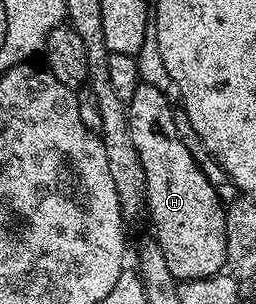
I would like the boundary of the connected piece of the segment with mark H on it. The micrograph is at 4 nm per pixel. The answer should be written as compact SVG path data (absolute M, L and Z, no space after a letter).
M139 81L136 92L132 92L126 107L128 112L128 128L132 128L132 144L136 144L136 152L140 152L140 164L144 164L146 177L146 204L148 218L154 221L153 237L158 239L164 252L164 260L168 260L168 268L172 276L181 281L207 278L219 273L226 264L226 233L224 232L223 199L218 199L210 178L198 167L192 151L186 147L182 134L178 131L178 122L174 119L174 110L170 107L167 91Z

